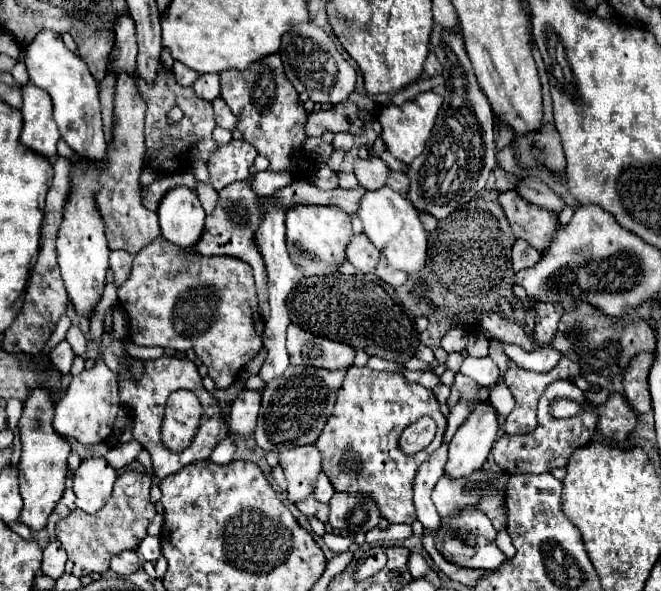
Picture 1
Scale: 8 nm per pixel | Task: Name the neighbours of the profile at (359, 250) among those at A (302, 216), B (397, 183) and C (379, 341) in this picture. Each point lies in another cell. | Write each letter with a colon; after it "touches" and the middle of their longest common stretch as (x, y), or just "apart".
A: touches (347, 246)
B: apart
C: touches (367, 272)

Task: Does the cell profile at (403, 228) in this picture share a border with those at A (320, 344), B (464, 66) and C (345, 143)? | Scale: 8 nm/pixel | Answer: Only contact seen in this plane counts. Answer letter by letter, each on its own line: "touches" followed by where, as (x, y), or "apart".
A: apart
B: touches (412, 204)
C: apart

